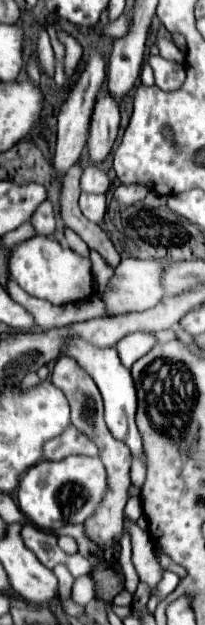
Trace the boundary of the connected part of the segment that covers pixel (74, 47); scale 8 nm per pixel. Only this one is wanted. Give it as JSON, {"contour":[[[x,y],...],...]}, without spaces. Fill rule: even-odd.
{"contour":[[[58,30],[58,38],[60,38],[60,40],[64,42],[64,46],[66,46],[64,66],[66,66],[66,76],[70,76],[70,74],[74,72],[76,64],[78,64],[80,58],[82,58],[82,46],[80,46],[70,34],[66,34],[64,30]]]}

